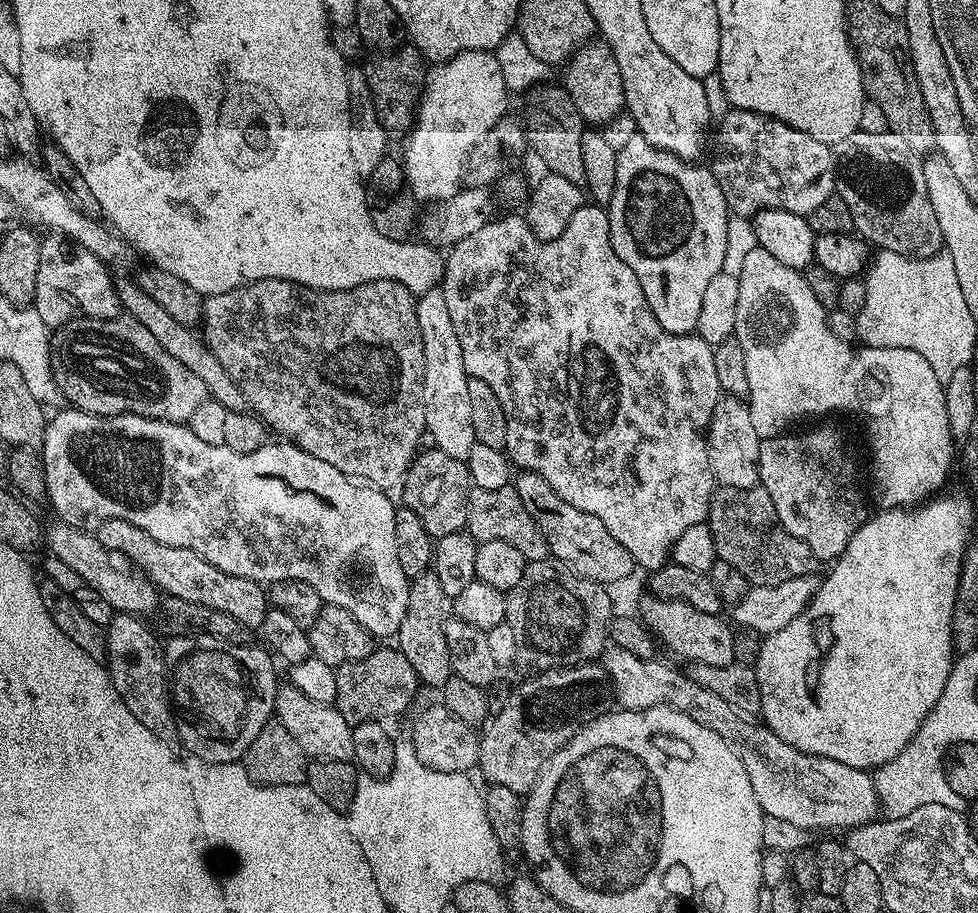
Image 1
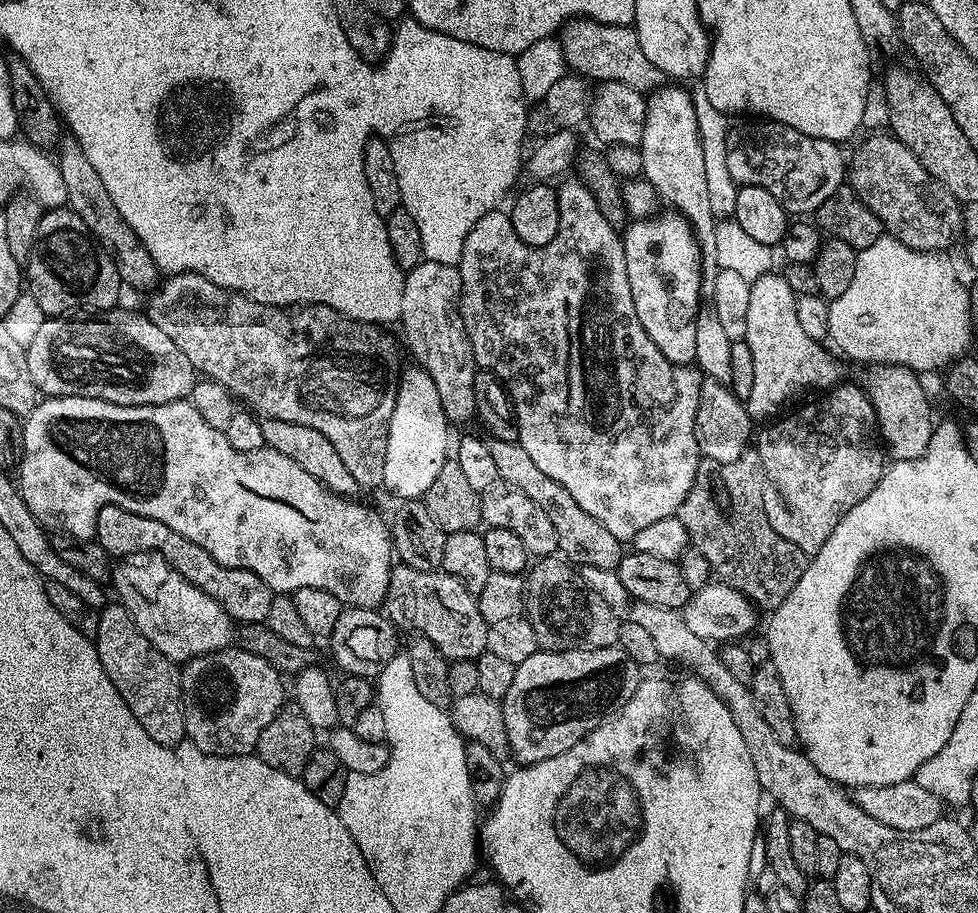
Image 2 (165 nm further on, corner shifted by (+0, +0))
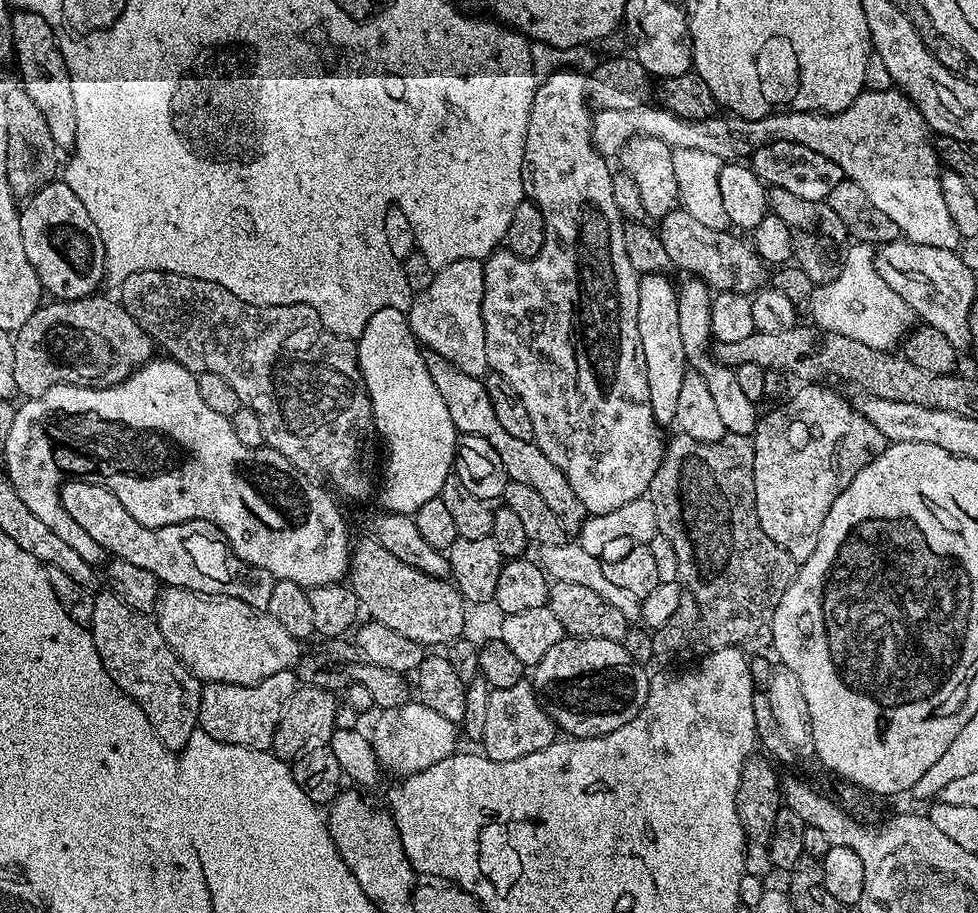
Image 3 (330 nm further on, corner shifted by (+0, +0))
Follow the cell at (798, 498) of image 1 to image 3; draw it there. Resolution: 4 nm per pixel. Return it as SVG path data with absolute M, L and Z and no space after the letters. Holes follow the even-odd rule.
M808 382L789 398L785 404L777 406L773 412L759 417L752 436L754 446L754 498L756 513L766 538L774 538L782 550L790 553L797 562L802 562L814 554L818 538L822 534L822 522L834 506L834 500L850 482L874 458L884 453L886 441L882 430L866 418L859 407L856 408L844 396L820 382Z

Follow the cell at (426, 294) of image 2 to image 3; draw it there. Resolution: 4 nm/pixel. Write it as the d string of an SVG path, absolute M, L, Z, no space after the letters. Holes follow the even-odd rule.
M462 258L439 269L430 286L413 295L412 305L406 313L413 336L427 351L442 354L442 358L458 366L462 374L481 378L487 377L490 372L482 322L483 293L483 263L474 258Z

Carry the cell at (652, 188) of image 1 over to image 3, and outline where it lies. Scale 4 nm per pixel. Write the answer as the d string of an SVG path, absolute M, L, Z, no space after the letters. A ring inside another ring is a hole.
M649 272L640 276L638 286L638 338L642 342L646 362L650 406L657 424L661 426L675 421L682 378L690 370L686 350L682 350L682 334L678 330L678 288L668 278L659 272Z

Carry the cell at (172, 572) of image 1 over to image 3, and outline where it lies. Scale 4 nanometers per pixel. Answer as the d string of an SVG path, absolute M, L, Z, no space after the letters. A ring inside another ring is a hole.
M68 478L61 483L60 501L66 514L82 526L93 545L105 548L109 557L131 562L150 570L161 585L170 588L185 588L191 592L205 592L211 596L229 596L246 602L251 608L267 610L270 606L270 593L277 579L266 570L247 564L235 550L228 545L224 532L205 520L187 520L181 524L167 524L161 528L142 526L106 490L94 482Z

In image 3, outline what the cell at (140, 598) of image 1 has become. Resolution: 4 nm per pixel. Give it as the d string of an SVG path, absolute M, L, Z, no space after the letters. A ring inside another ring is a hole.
M165 587L156 600L154 619L162 630L162 638L166 638L176 657L195 674L197 680L209 684L257 684L270 678L270 674L289 671L302 655L301 641L286 634L267 611L251 608L238 598Z

